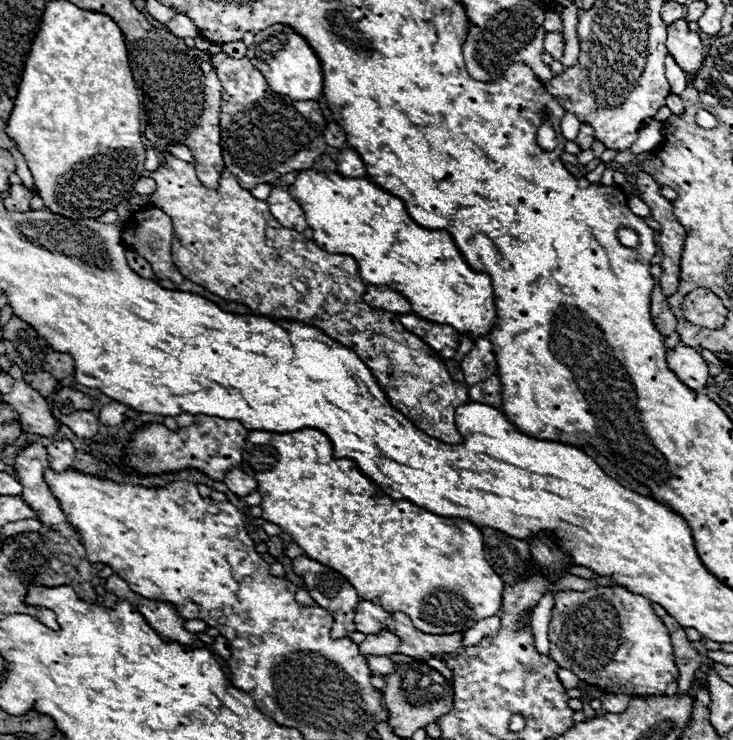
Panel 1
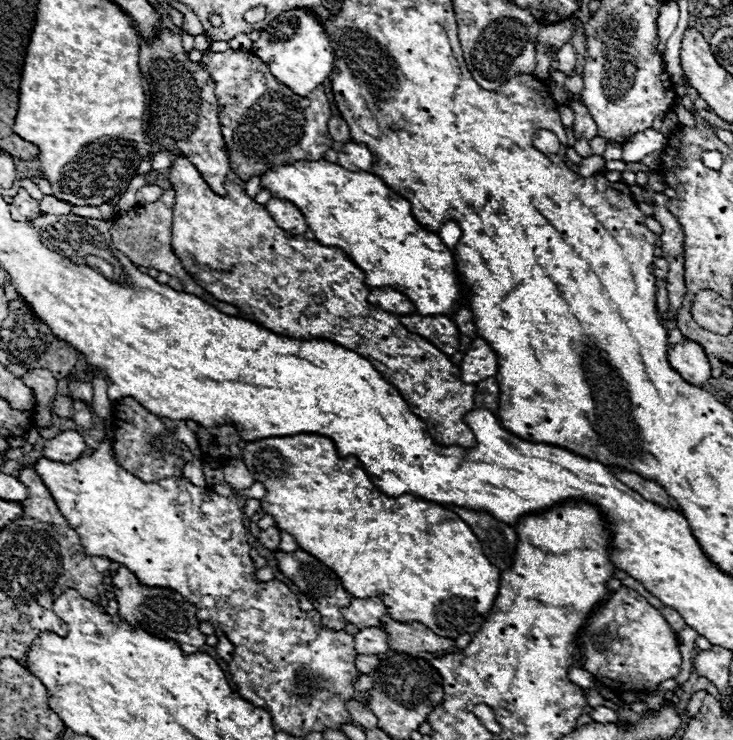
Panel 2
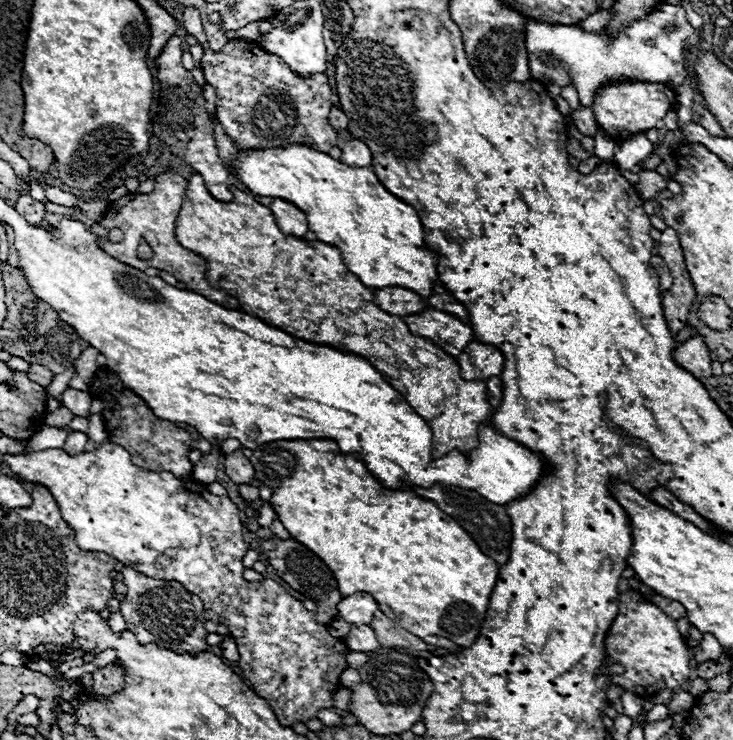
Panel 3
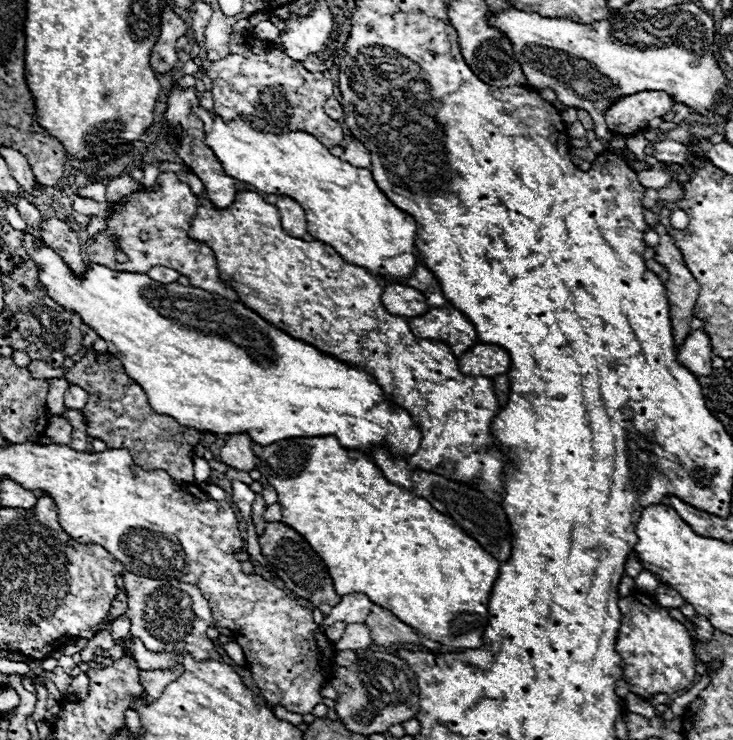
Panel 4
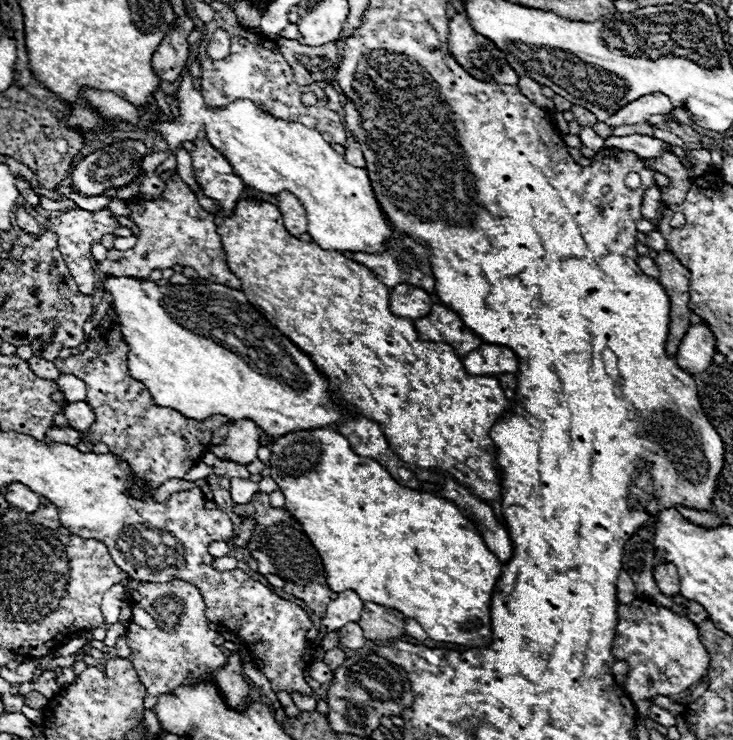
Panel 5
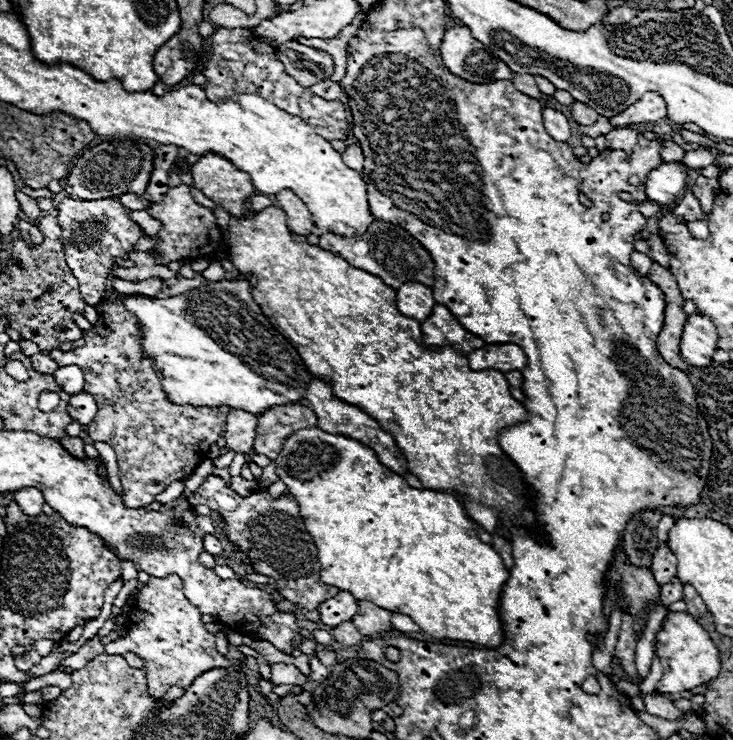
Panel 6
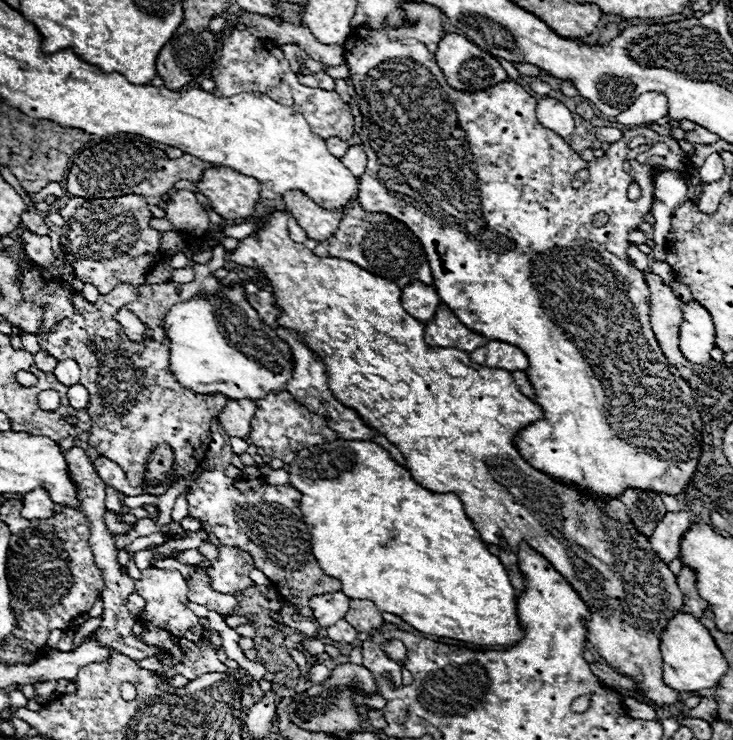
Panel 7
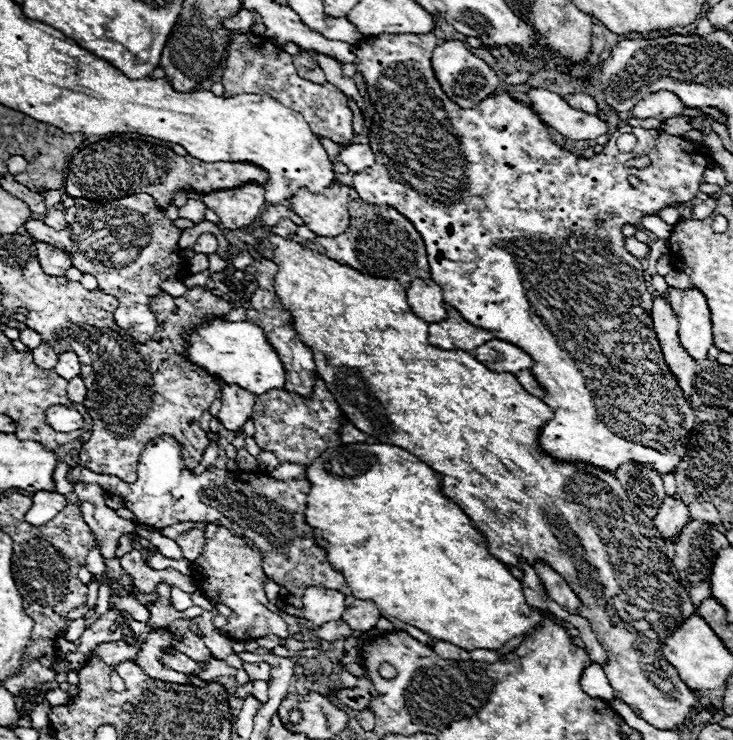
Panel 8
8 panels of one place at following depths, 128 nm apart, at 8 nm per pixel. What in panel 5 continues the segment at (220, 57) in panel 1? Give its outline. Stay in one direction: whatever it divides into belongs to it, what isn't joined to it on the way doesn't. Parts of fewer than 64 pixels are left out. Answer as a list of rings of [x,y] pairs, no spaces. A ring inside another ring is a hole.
[[[216,12],[216,18],[212,22],[208,22],[204,26],[204,36],[202,40],[208,42],[212,38],[212,32],[224,26],[228,30],[228,34],[232,36],[232,52],[224,58],[224,60],[210,60],[204,52],[204,48],[200,48],[200,70],[202,70],[202,96],[206,100],[206,104],[224,108],[224,104],[230,104],[232,100],[252,100],[254,104],[260,104],[260,108],[264,108],[264,112],[268,112],[270,116],[276,116],[278,120],[292,120],[292,122],[300,122],[308,128],[318,130],[324,140],[328,140],[328,144],[342,144],[346,146],[346,128],[344,122],[340,120],[340,116],[332,110],[328,110],[324,106],[324,88],[330,84],[328,80],[324,82],[314,82],[308,86],[298,86],[294,80],[294,72],[288,66],[288,62],[284,60],[284,56],[278,52],[276,42],[266,40],[262,36],[258,36],[254,30],[244,28],[242,34],[232,34],[230,32],[230,12],[228,14],[220,14]],[[304,92],[312,92],[318,102],[314,106],[306,106],[302,104],[302,94]]]

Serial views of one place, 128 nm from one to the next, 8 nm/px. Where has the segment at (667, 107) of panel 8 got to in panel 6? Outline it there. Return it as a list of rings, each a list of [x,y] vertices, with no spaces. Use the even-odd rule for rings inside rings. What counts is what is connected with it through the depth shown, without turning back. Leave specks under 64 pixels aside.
[[[648,92],[644,94],[636,104],[628,106],[624,112],[616,114],[610,118],[612,126],[626,126],[626,124],[648,124],[648,122],[658,122],[666,118],[668,108],[664,98],[658,92]]]

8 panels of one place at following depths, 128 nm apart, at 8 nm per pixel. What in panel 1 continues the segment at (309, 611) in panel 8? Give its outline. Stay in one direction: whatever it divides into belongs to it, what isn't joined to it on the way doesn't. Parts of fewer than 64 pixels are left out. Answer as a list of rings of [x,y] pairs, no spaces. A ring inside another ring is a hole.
[[[360,600],[356,606],[356,616],[354,616],[354,624],[356,630],[362,634],[372,634],[372,632],[380,632],[386,628],[386,620],[390,618],[390,612],[386,612],[380,606],[380,600]]]

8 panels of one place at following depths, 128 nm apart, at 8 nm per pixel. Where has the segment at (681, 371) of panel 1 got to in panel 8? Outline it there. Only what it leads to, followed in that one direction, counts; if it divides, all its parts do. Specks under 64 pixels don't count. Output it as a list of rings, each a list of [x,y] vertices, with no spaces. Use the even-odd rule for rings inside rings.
[[[672,290],[668,300],[678,316],[678,336],[684,350],[694,360],[706,360],[706,352],[712,344],[712,320],[706,298],[700,290]]]

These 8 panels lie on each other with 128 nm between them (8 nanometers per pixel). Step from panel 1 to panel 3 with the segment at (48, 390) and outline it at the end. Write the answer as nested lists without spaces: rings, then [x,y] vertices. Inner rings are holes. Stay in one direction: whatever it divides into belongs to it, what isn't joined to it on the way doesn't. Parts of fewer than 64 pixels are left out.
[[[30,364],[28,378],[30,378],[30,380],[36,380],[36,384],[44,384],[44,390],[46,390],[46,388],[48,388],[48,384],[52,382],[54,374],[52,374],[48,368],[40,366],[40,364]]]

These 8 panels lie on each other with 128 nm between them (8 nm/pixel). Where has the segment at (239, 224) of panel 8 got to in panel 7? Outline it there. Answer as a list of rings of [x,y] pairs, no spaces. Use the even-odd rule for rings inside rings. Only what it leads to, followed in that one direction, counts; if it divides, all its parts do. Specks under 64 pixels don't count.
[[[212,166],[204,170],[196,186],[224,220],[252,218],[256,214],[260,182],[250,176],[244,176],[232,168]]]

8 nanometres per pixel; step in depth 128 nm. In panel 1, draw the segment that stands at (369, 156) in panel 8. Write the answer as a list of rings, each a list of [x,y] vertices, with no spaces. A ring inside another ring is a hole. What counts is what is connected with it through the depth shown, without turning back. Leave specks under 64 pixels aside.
[[[342,148],[338,150],[336,156],[336,172],[344,178],[364,178],[366,176],[366,166],[352,148]]]

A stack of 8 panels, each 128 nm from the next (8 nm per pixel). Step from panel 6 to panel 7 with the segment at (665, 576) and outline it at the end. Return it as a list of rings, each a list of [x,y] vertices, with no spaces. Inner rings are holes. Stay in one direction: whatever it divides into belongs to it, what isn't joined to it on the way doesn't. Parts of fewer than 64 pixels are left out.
[[[668,512],[656,526],[652,534],[652,550],[668,566],[672,560],[680,558],[680,536],[690,526],[688,512]]]

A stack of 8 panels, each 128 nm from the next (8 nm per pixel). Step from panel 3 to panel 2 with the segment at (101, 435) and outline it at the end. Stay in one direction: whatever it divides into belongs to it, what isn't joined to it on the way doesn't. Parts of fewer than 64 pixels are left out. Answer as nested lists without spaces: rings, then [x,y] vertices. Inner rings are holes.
[[[68,378],[68,388],[70,388],[70,396],[72,398],[82,398],[82,400],[86,400],[86,402],[92,402],[92,384],[90,382],[72,382],[70,378]]]

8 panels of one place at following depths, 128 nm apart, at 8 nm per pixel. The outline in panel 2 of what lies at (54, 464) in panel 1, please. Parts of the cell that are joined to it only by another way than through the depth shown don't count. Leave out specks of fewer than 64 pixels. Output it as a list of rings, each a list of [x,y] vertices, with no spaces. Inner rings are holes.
[[[74,430],[62,432],[60,436],[48,440],[44,444],[44,456],[48,460],[58,460],[58,462],[72,462],[76,458],[80,458],[86,450],[86,444],[82,440],[82,436]]]

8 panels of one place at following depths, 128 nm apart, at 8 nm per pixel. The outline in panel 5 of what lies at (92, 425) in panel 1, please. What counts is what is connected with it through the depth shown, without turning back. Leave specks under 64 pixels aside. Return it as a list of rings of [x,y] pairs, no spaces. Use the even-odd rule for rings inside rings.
[[[62,374],[56,380],[56,384],[60,386],[60,390],[62,390],[62,394],[64,394],[64,398],[68,402],[72,402],[72,400],[86,400],[86,384],[80,378],[76,378],[72,374]]]

